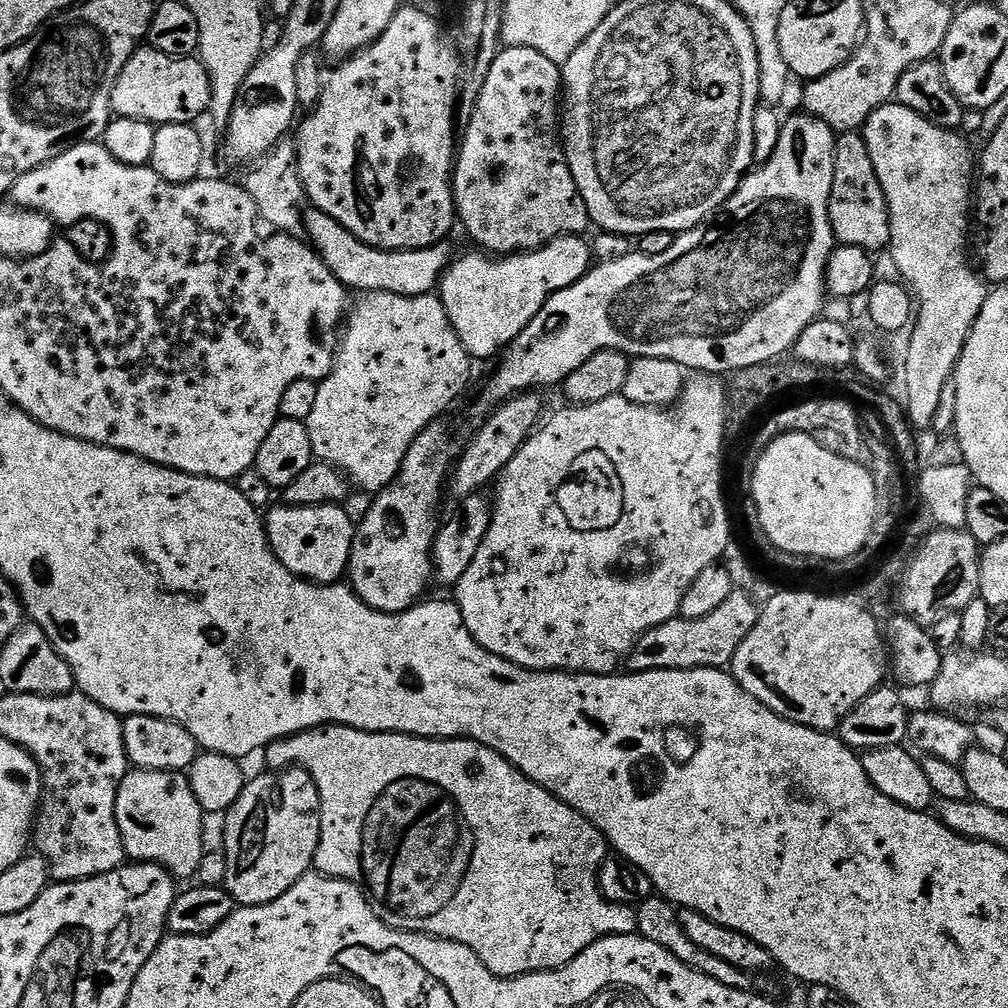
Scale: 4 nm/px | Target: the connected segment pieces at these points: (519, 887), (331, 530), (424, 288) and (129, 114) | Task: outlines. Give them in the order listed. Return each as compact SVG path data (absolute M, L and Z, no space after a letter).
M324 724L321 728L311 728L298 733L297 736L288 736L284 740L276 740L273 744L269 744L264 752L265 761L269 766L302 766L312 775L318 786L318 794L320 795L320 845L314 861L315 871L321 876L332 876L336 880L351 880L353 884L357 884L363 893L363 900L367 902L372 913L382 922L389 924L391 928L397 928L400 932L418 932L426 936L437 936L439 940L453 940L456 944L472 948L474 954L478 954L478 958L484 965L495 976L501 978L525 976L531 972L549 972L555 968L561 968L574 958L578 958L578 954L582 954L582 950L586 950L594 941L600 940L603 936L631 936L636 932L635 907L627 904L612 904L605 900L604 895L600 893L600 867L610 852L603 834L585 816L578 814L570 806L566 806L558 797L550 794L540 784L536 784L530 778L523 776L509 760L502 758L494 750L490 750L478 742L462 739L434 740L423 736L403 736L400 732L360 732L357 728L347 728L344 724Z
M336 502L281 503L279 507L269 507L264 520L264 528L268 531L268 545L274 550L278 562L282 562L282 566L286 566L286 570L290 570L295 576L310 580L313 584L337 583L348 571L352 539L356 537L354 520Z
M309 207L304 212L304 232L307 243L316 249L321 262L344 283L345 288L356 294L389 292L399 296L427 296L439 285L440 277L454 259L454 251L452 252L451 243L448 242L432 244L428 248L375 248L350 234L350 230L343 228L334 218L330 218L330 214L326 214L320 208Z
M147 46L137 48L118 74L112 91L112 111L122 118L149 120L151 124L192 124L212 107L212 79L199 59L186 56L167 56Z

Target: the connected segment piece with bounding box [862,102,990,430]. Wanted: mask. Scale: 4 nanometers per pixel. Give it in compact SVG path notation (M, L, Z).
M889 102L878 110L874 110L874 114L870 114L870 118L864 124L862 135L866 142L866 150L870 150L870 162L874 162L874 170L878 174L878 182L882 186L884 197L888 203L888 225L890 226L890 238L892 239L890 245L892 257L894 258L894 262L898 262L901 281L906 282L913 297L918 301L918 311L915 313L914 323L910 328L912 337L908 340L908 353L904 356L904 392L908 395L908 400L906 399L906 411L908 421L911 422L913 429L921 430L920 428L925 428L925 430L928 430L931 429L934 422L934 414L938 411L942 386L948 380L953 379L956 371L956 362L962 354L964 344L968 341L970 330L974 326L974 322L978 318L978 314L982 310L982 306L986 302L990 291L989 285L986 283L983 275L977 269L975 272L968 265L968 220L970 224L970 213L974 208L974 156L972 160L972 152L968 149L967 142L963 140L965 137L959 131L934 126L934 122L926 122L926 118L914 114L914 110L910 110L898 102Z

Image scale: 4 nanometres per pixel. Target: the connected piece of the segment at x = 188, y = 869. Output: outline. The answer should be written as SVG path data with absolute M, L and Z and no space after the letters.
M137 768L120 780L116 799L116 821L122 834L124 855L129 861L160 864L173 877L195 877L202 862L206 814L190 790L184 772L163 772Z

